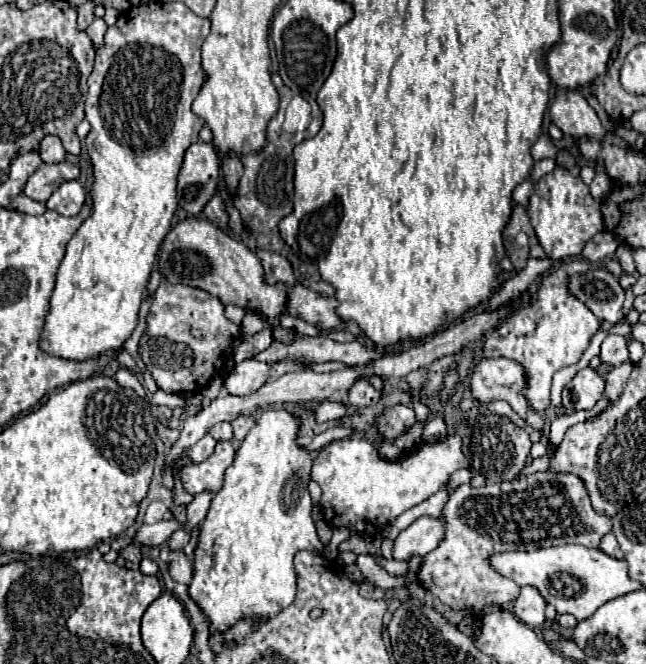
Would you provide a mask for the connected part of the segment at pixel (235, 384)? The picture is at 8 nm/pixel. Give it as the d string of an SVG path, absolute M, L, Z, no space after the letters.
M249 358L239 362L235 370L227 376L225 390L229 390L229 394L247 396L257 392L267 380L269 380L269 364Z

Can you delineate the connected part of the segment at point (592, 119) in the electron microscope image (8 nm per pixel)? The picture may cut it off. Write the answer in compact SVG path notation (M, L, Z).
M567 90L563 94L559 94L551 108L551 120L555 126L559 126L563 130L563 134L581 138L581 136L589 136L589 138L603 138L605 136L605 126L601 124L601 120L597 118L595 110L587 104L587 100L575 92L575 90Z

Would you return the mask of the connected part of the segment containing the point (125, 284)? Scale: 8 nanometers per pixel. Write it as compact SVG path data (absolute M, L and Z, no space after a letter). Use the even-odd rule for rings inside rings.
M183 2L133 6L121 12L117 22L107 28L103 46L97 48L85 102L85 118L91 124L85 146L93 164L93 212L69 240L67 254L57 270L57 286L41 334L41 348L47 354L67 360L111 354L123 348L123 342L137 326L137 312L157 250L171 230L177 210L175 188L183 154L199 140L199 130L203 128L203 120L191 112L191 102L207 80L201 68L201 44L207 34L209 18L193 14Z

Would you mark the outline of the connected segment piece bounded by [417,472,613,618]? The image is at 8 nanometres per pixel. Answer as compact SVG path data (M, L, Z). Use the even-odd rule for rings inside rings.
M537 472L525 478L517 478L513 482L485 484L483 488L471 488L469 484L461 484L451 492L441 512L441 518L445 520L445 536L441 544L423 558L423 564L417 572L417 580L443 604L451 606L457 612L471 610L471 614L477 618L497 612L505 604L509 606L521 590L515 582L501 576L489 564L489 558L493 554L515 552L515 550L537 550L537 548L563 546L563 544L581 544L587 548L599 548L601 538L609 534L613 528L609 516L601 516L593 510L581 478L577 478L575 474L555 474L555 472Z

